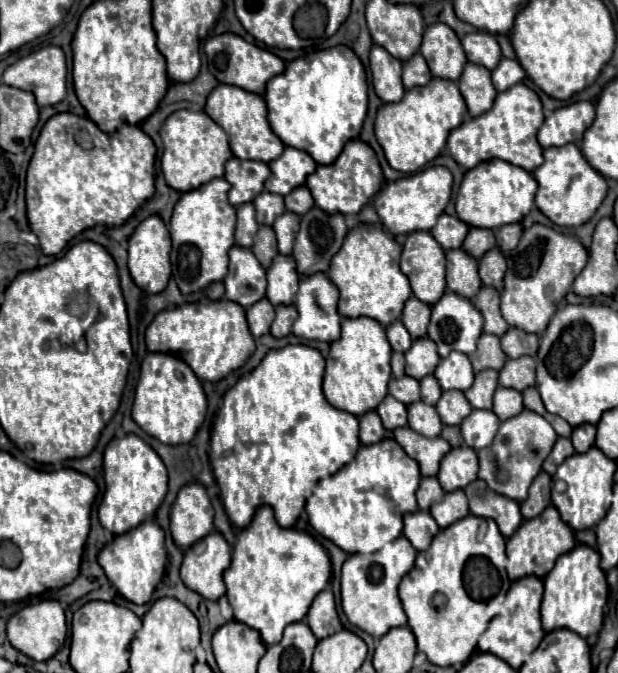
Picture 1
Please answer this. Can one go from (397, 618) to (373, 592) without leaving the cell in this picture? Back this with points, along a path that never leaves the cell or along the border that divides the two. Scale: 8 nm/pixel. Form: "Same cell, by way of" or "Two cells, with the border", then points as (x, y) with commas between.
Same cell, by way of (387, 604)

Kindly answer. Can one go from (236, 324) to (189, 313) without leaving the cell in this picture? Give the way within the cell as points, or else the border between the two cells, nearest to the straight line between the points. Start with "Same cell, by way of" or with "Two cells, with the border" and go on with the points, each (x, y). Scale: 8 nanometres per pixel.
Same cell, by way of (236, 320), (229, 307), (197, 319)

